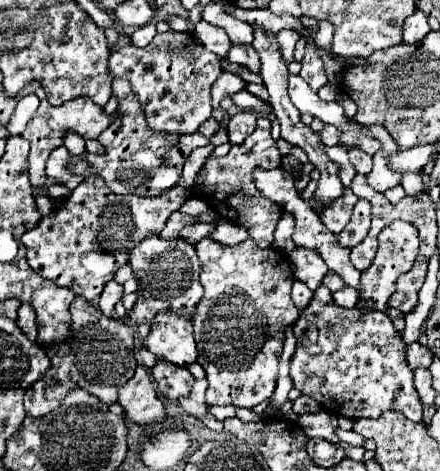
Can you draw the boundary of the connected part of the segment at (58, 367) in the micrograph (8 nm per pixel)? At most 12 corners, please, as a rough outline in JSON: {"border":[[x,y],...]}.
{"border":[[75,297],[71,337],[25,395],[43,417],[69,391],[109,405],[135,373],[135,329]]}

